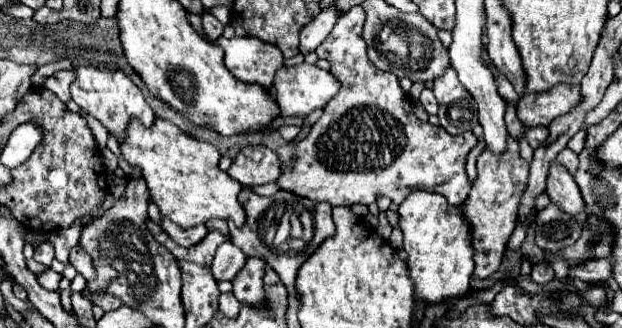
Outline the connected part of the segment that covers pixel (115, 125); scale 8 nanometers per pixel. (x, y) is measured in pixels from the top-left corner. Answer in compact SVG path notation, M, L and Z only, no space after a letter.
M77 66L75 80L71 84L71 100L75 100L77 106L85 114L91 114L109 132L113 132L119 138L119 142L123 142L125 128L133 116L139 118L145 126L151 126L151 122L155 118L155 114L149 108L149 104L145 102L141 90L121 70L99 70L99 68L89 68L89 66Z

